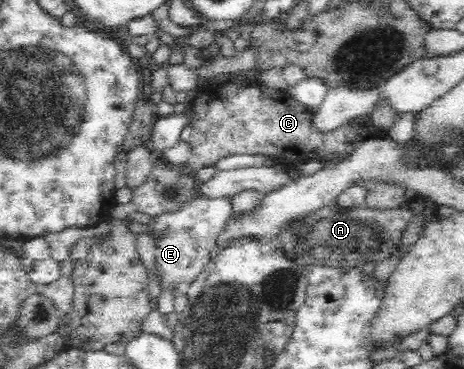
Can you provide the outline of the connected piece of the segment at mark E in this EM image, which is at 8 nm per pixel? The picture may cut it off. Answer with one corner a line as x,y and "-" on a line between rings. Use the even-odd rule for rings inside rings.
199,196
176,213
162,213
154,217
153,223
148,226
149,233
136,234
136,247
141,263
149,275
161,278
162,290
172,286
179,287
183,283
190,286
212,258
218,247
218,235
234,214
230,197

